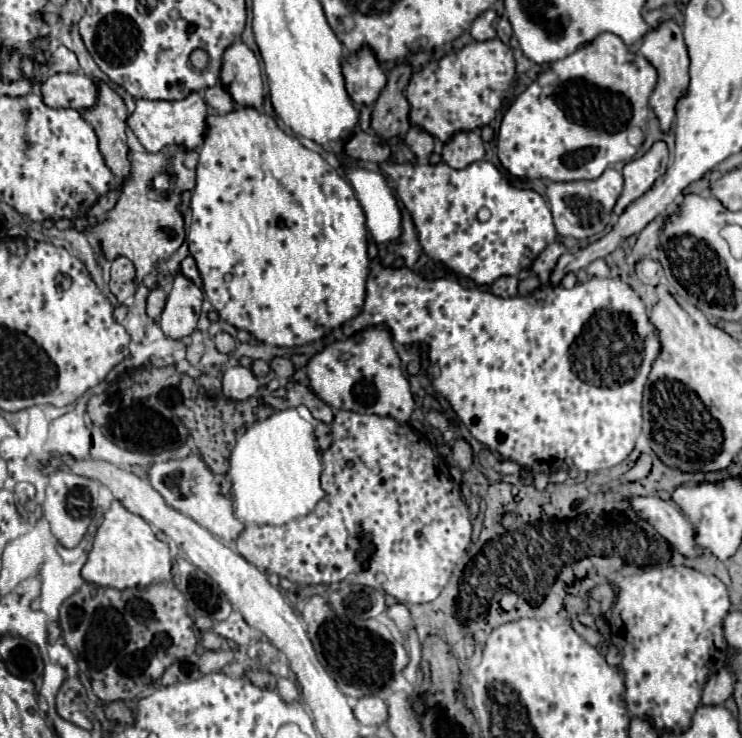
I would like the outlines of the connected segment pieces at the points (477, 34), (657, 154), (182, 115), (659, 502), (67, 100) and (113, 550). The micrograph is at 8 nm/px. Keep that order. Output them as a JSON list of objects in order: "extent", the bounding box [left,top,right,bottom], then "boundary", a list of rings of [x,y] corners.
[{"extent":[471,9,497,41],"boundary":[[[493,9],[485,11],[483,15],[479,15],[479,19],[475,19],[475,23],[471,25],[471,35],[477,41],[487,41],[487,39],[495,39],[495,21],[497,15]]]},{"extent":[615,141,669,215],"boundary":[[[665,141],[653,143],[643,157],[629,161],[623,167],[625,187],[615,205],[615,213],[621,215],[629,203],[639,199],[645,191],[649,191],[657,181],[657,177],[661,177],[667,171],[667,167],[669,167],[669,151]]]},{"extent":[127,93,207,153],"boundary":[[[191,93],[187,95],[187,99],[179,99],[179,101],[137,99],[135,111],[127,117],[127,127],[151,153],[161,151],[165,145],[183,145],[185,149],[195,149],[203,143],[205,117],[207,117],[207,103],[199,93]]]},{"extent":[629,495,701,557],"boundary":[[[637,495],[629,499],[629,507],[649,525],[653,525],[655,531],[661,533],[681,555],[697,557],[701,553],[693,539],[693,525],[687,521],[685,515],[681,515],[681,511],[671,501],[665,501],[655,495]]]},{"extent":[41,73,97,109],"boundary":[[[55,73],[41,83],[41,97],[47,107],[89,109],[97,101],[97,85],[85,73]]]},{"extent":[81,501,173,589],"boundary":[[[113,501],[109,511],[103,515],[103,523],[97,527],[97,533],[93,537],[93,549],[89,551],[87,561],[81,569],[81,577],[87,583],[99,587],[145,589],[153,581],[171,579],[171,567],[173,559],[169,555],[167,543],[155,537],[153,529],[143,517],[127,511],[119,501]]]}]

